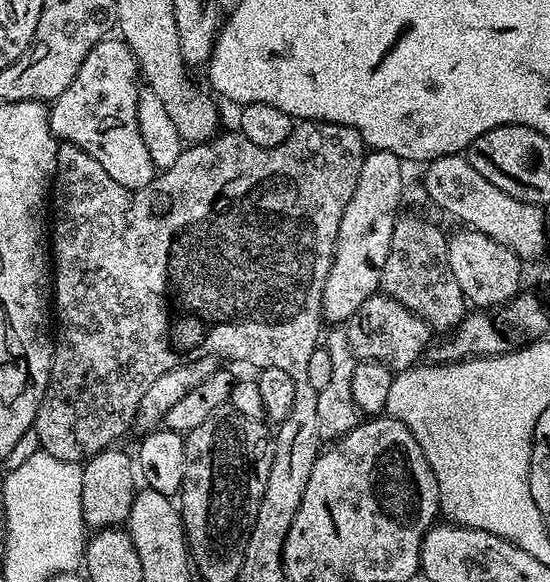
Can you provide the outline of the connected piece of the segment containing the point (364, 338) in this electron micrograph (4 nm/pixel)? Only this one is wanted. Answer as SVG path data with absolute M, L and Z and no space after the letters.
M377 292L364 301L362 308L354 312L346 323L348 343L357 359L365 362L380 362L393 372L407 370L421 361L420 353L429 349L434 331L426 320L422 320L410 308L398 304L388 294Z

